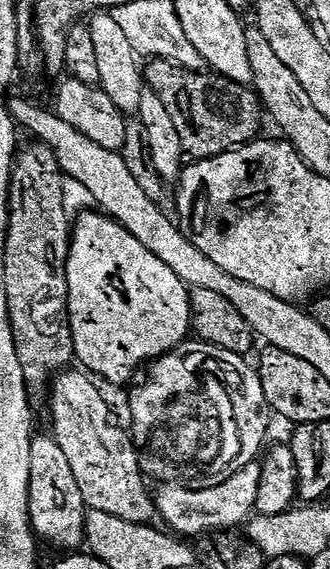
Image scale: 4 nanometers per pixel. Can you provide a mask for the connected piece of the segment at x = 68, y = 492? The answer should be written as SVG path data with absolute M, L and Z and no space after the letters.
M52 435L34 436L31 443L31 479L29 480L29 522L42 542L51 541L61 551L77 551L86 544L86 507L79 482L71 472L71 463L65 458L59 443Z

